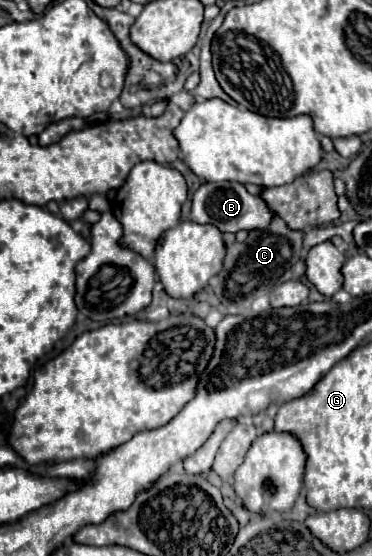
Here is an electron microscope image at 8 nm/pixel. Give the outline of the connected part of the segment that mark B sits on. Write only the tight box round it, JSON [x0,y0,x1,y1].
[192,181,274,233]

